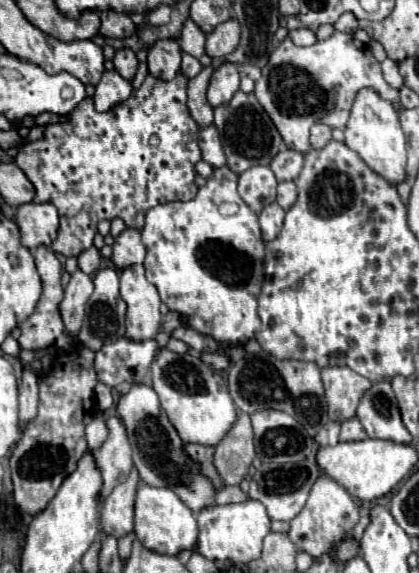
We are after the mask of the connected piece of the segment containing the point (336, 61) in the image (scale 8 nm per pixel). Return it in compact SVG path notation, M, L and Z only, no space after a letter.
M336 31L332 37L318 41L312 47L298 47L286 37L280 47L272 51L266 67L262 69L262 77L256 81L254 95L274 121L286 147L308 153L310 127L320 121L328 127L344 131L350 117L352 101L364 87L380 93L380 97L384 97L386 101L392 101L396 111L400 109L398 89L390 87L384 81L380 63L374 59L368 45L358 43L356 47L354 35Z

